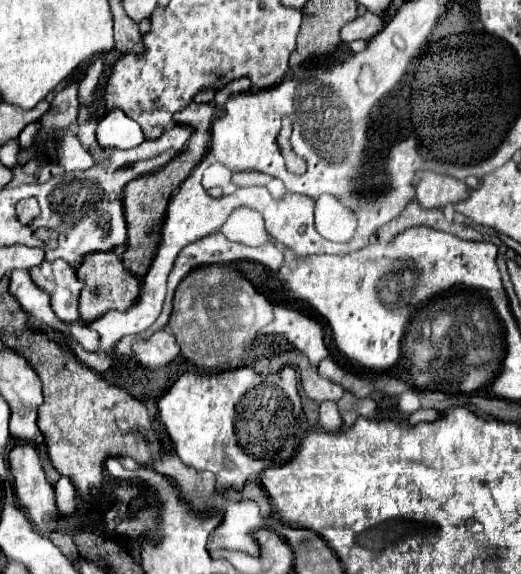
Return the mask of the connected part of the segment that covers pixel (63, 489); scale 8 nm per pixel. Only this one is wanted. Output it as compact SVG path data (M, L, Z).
M62 476L56 484L56 504L62 514L72 514L76 508L76 488L66 476Z

